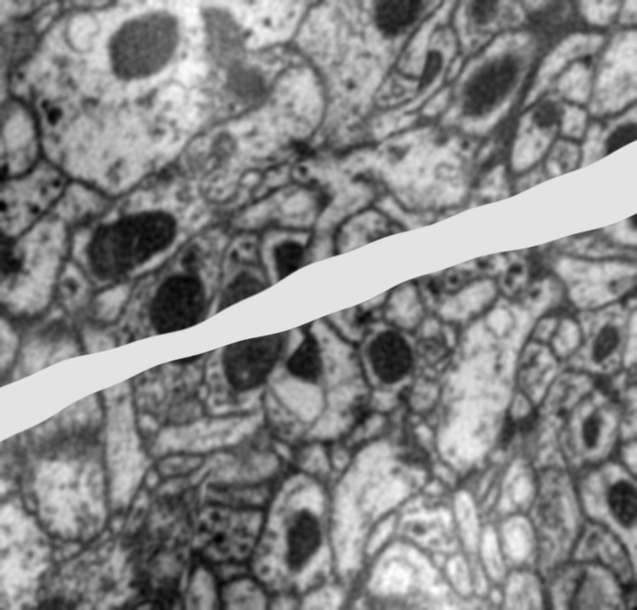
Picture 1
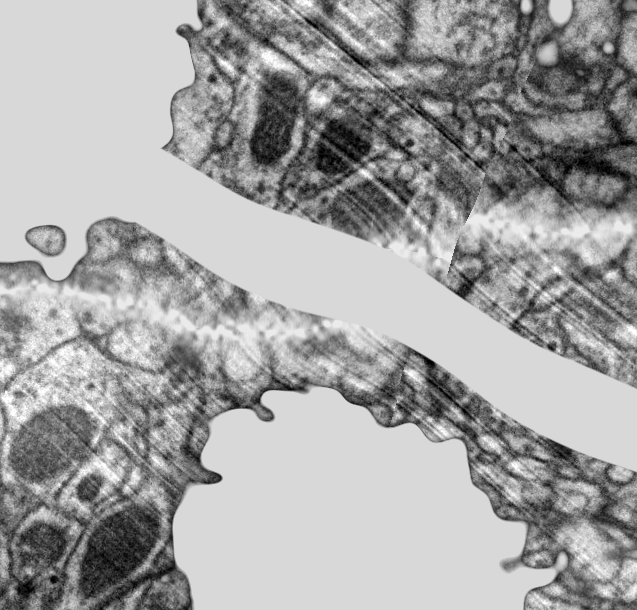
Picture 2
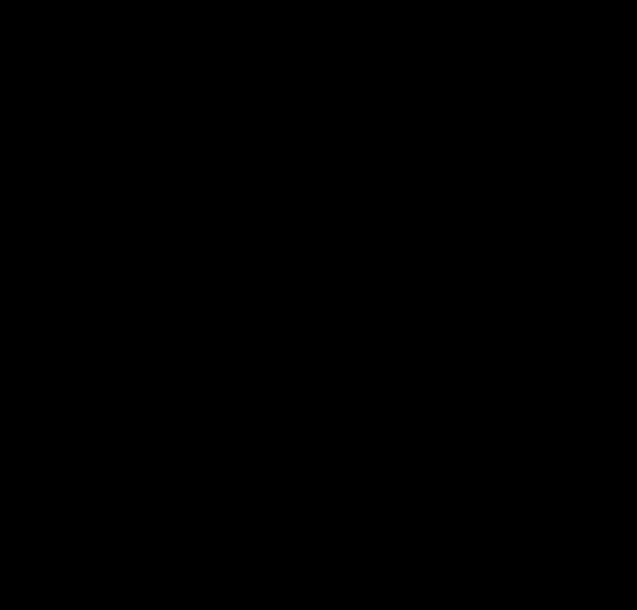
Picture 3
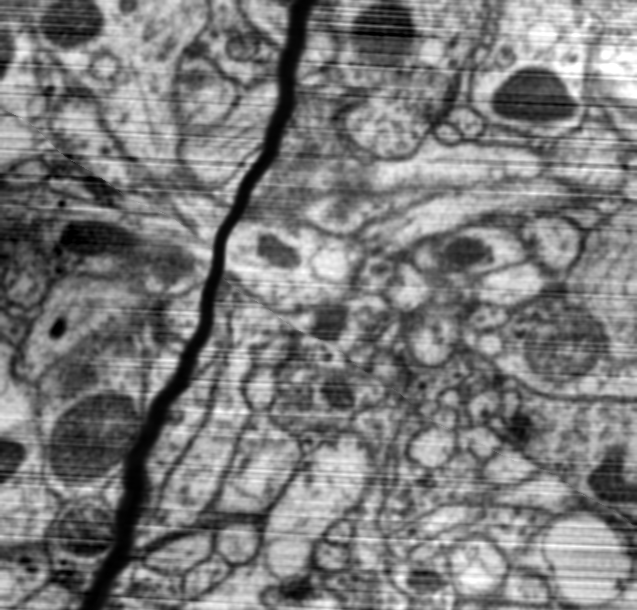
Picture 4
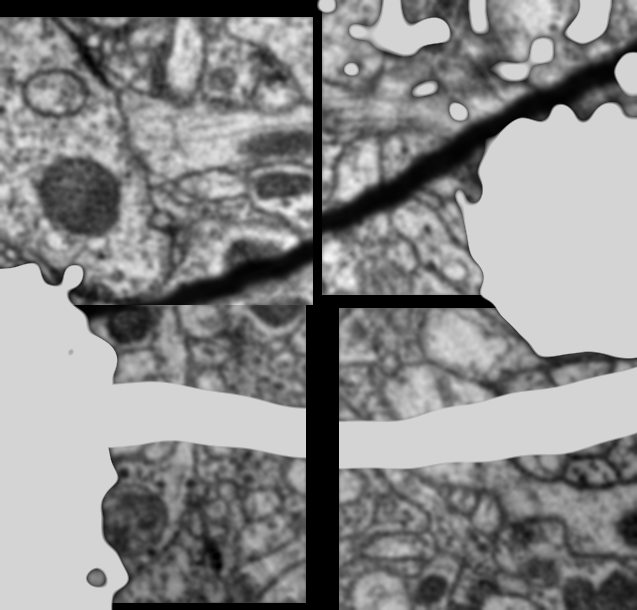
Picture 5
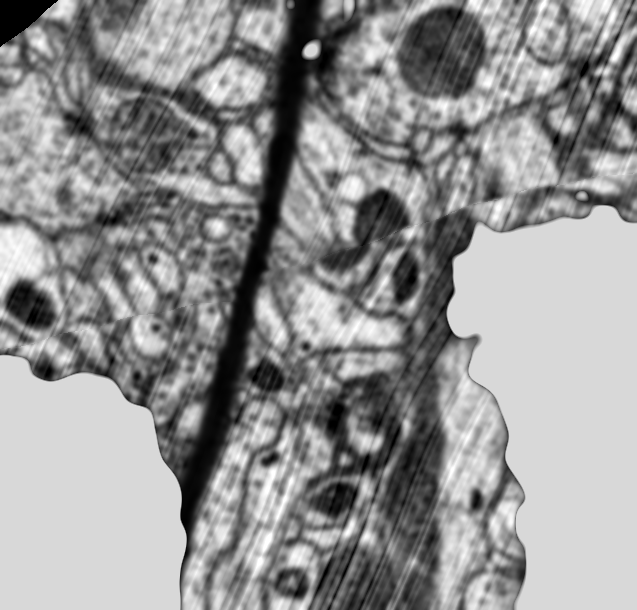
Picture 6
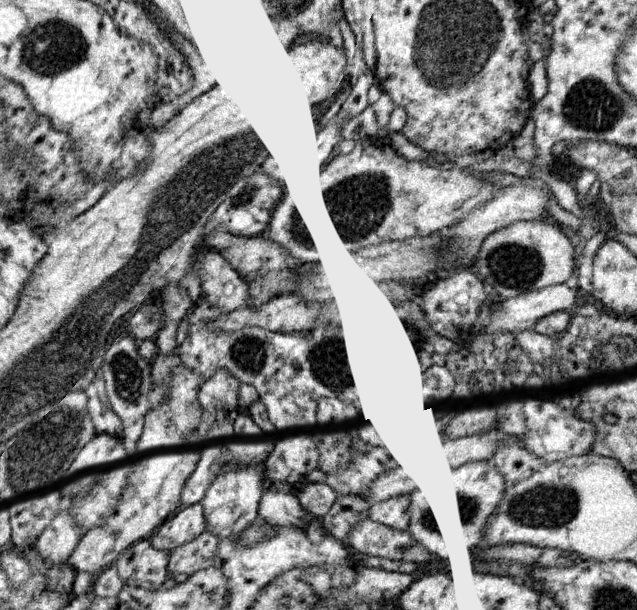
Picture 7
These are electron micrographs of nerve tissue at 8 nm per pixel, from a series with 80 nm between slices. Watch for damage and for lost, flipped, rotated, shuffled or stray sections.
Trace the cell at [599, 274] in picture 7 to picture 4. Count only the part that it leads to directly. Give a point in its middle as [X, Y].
[554, 241]

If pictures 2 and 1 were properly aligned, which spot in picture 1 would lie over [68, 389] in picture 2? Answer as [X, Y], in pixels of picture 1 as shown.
[353, 21]

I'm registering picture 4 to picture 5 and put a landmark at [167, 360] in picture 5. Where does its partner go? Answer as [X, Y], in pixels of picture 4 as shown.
[454, 304]

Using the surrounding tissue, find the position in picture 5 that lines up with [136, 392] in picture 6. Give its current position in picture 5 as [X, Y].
[410, 504]

